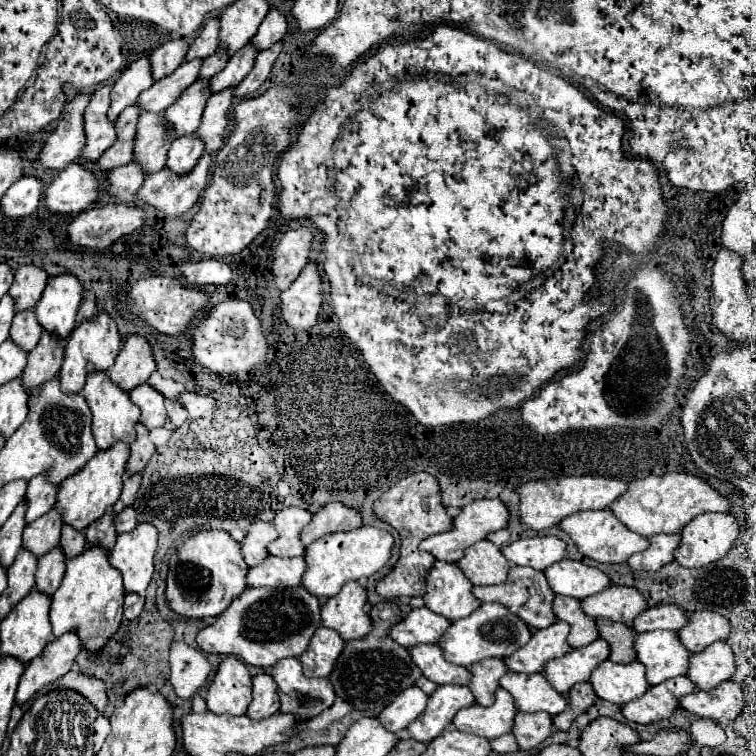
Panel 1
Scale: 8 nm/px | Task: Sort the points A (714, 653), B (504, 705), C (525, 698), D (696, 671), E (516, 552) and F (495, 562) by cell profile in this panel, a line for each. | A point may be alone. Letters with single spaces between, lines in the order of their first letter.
A D
B
C
E
F

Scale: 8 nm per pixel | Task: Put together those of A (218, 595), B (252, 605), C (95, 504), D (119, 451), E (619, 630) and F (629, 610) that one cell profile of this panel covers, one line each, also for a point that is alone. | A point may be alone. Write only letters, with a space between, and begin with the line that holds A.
A
B
C D
E
F

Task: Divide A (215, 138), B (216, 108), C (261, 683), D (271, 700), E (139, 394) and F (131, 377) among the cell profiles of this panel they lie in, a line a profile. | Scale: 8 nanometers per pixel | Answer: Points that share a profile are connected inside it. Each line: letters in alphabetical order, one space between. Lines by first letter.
A B
C D
E
F

